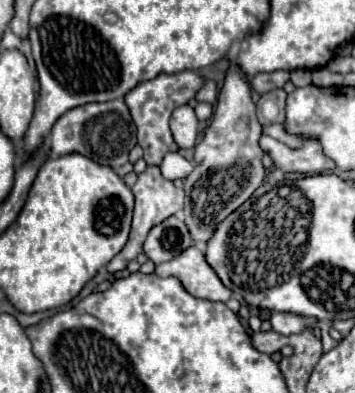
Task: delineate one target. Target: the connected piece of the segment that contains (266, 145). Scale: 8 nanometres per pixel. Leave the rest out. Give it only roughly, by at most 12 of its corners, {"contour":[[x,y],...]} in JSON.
{"contour":[[270,135],[260,147],[288,173],[324,173],[326,163],[318,145],[290,149]]}

